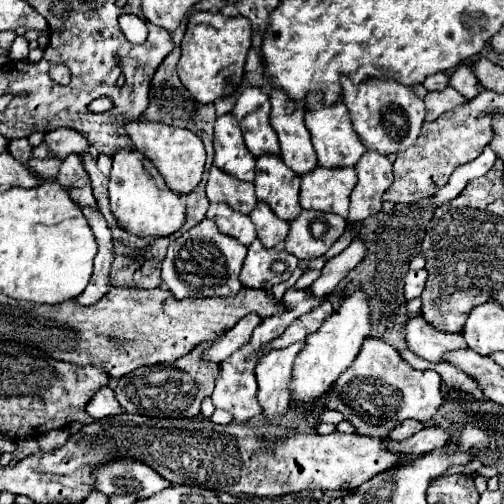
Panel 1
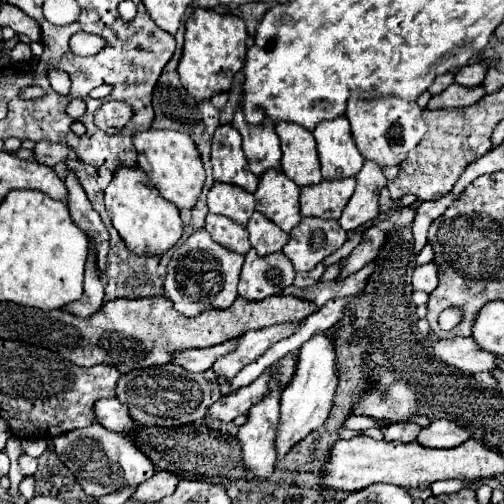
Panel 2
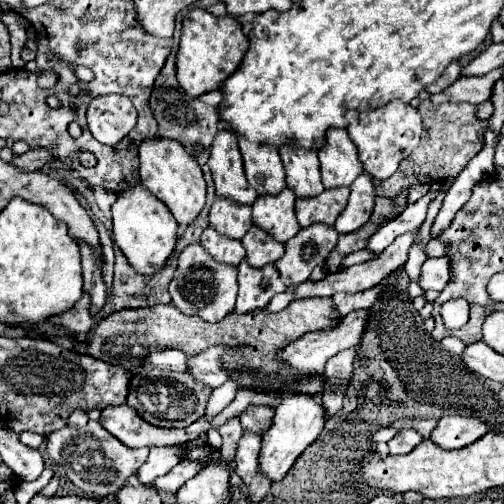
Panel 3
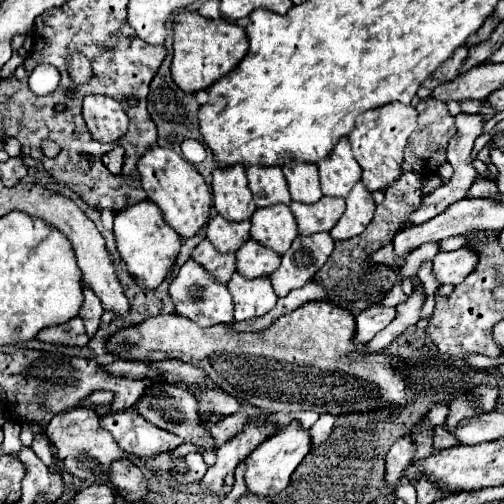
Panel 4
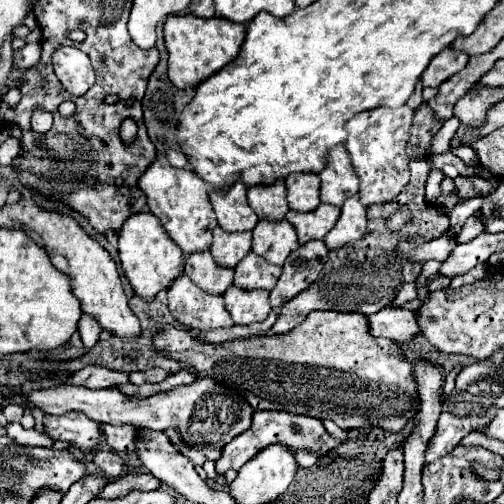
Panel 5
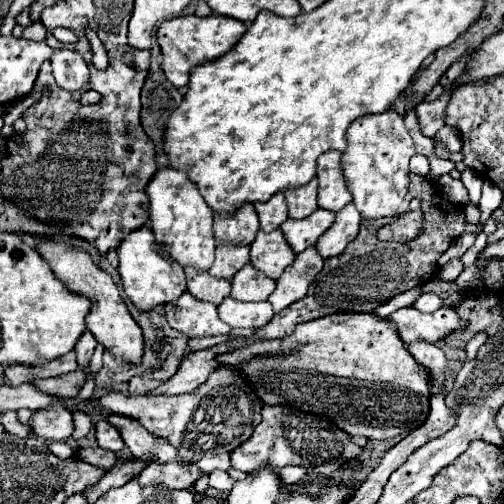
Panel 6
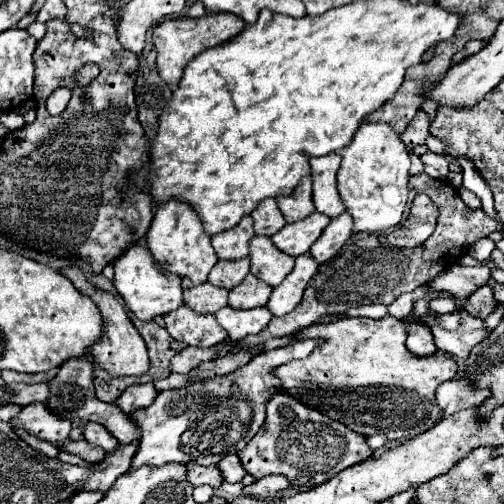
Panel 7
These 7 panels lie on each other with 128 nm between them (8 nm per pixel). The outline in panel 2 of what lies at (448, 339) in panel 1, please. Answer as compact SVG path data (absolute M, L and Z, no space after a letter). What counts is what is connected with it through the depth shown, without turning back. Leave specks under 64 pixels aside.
M422 318L418 322L422 340L430 342L434 348L434 356L446 364L452 364L454 368L460 368L466 374L476 372L492 372L498 368L496 356L490 352L484 352L482 348L476 348L476 342L472 338L452 338L452 340L438 340L432 342L428 336L428 320Z

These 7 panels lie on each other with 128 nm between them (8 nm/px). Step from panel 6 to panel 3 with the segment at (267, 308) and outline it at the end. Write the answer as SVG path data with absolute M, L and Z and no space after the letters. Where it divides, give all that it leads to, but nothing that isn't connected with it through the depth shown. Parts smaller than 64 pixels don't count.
M242 260L238 266L238 300L234 312L248 314L262 310L278 292L284 290L286 286L272 264L266 268L252 268Z

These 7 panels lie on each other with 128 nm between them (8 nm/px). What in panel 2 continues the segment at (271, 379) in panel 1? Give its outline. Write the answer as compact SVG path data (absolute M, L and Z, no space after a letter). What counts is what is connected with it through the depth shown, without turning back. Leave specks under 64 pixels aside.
M270 382L272 392L252 406L248 412L248 422L238 432L238 442L242 446L244 466L252 472L250 478L266 480L274 472L276 464L276 426L280 422L280 390L278 384Z

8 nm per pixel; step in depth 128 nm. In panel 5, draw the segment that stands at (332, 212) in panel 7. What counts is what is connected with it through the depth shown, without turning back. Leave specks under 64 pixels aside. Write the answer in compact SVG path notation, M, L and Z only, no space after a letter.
M344 144L334 146L328 152L326 168L318 176L322 180L320 202L342 206L350 196L358 192L358 176L350 164L350 156Z

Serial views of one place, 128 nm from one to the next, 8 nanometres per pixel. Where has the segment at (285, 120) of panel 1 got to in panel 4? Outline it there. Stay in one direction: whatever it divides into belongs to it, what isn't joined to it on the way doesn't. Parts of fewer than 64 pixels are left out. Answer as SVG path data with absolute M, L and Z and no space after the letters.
M290 160L288 164L284 164L282 172L286 176L292 200L302 202L302 204L314 204L322 198L316 164Z

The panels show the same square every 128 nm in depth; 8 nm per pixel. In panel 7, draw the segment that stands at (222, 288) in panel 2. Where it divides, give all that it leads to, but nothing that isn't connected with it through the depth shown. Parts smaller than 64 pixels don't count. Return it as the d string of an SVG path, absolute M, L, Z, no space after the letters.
M182 304L176 312L170 312L164 316L166 330L168 334L184 342L186 346L196 346L196 348L212 348L216 344L222 344L228 334L224 328L220 328L214 320L214 316L202 316L190 310L186 304Z

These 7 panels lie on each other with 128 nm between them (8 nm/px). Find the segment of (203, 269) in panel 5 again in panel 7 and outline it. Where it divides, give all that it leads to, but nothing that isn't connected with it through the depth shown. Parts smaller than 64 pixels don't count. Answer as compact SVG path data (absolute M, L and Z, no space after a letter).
M182 280L184 288L184 304L188 304L198 314L214 314L226 306L228 290L216 288L212 284L194 286L190 280Z

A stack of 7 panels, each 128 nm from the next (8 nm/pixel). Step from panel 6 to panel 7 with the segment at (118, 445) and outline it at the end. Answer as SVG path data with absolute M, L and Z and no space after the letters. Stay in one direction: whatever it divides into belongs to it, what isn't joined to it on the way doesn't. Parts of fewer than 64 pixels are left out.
M88 422L82 430L82 436L90 442L90 444L96 444L100 448L104 448L106 452L112 452L116 446L118 446L118 440L100 424L96 422Z

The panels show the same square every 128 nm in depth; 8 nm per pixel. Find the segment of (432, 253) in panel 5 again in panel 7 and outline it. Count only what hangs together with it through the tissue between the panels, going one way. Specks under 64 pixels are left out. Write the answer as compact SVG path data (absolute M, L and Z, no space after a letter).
M454 264L443 270L429 283L436 291L448 291L454 298L466 300L470 298L478 288L482 288L490 278L490 270L486 264L464 268L460 264Z

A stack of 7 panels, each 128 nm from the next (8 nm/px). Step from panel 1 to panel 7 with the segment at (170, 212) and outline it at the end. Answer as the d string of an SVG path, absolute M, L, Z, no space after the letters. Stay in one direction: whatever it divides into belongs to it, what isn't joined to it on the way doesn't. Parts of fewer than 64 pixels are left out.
M144 242L132 244L116 262L114 262L114 286L126 306L136 314L138 320L154 320L156 316L166 316L168 312L180 308L182 286L180 276L164 274Z

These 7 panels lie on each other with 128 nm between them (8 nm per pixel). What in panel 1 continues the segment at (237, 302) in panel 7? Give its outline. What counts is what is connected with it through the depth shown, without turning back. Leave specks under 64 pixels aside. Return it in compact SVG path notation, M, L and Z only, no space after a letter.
M258 202L250 214L250 220L256 226L256 236L264 244L264 248L274 248L276 244L284 242L290 230L290 224L280 220L264 202Z

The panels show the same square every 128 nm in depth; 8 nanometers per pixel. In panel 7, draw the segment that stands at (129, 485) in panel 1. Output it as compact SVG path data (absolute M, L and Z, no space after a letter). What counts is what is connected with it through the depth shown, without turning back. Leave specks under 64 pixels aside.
M28 404L24 406L12 420L12 428L22 428L42 440L48 440L52 444L60 444L68 440L70 434L70 422L54 416L44 404Z

